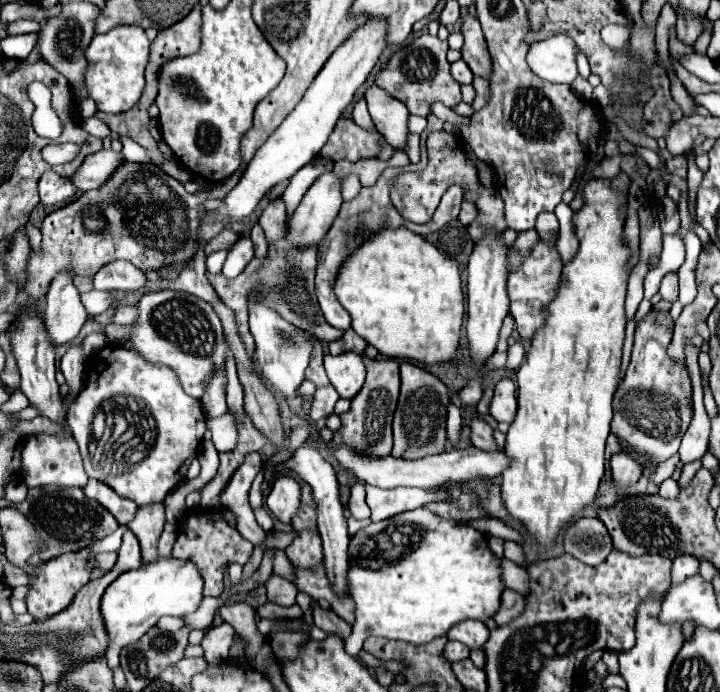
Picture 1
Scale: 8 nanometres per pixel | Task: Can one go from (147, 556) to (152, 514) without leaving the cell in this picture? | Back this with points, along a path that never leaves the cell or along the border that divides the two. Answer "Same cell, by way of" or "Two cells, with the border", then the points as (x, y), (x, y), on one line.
Same cell, by way of (145, 534)

